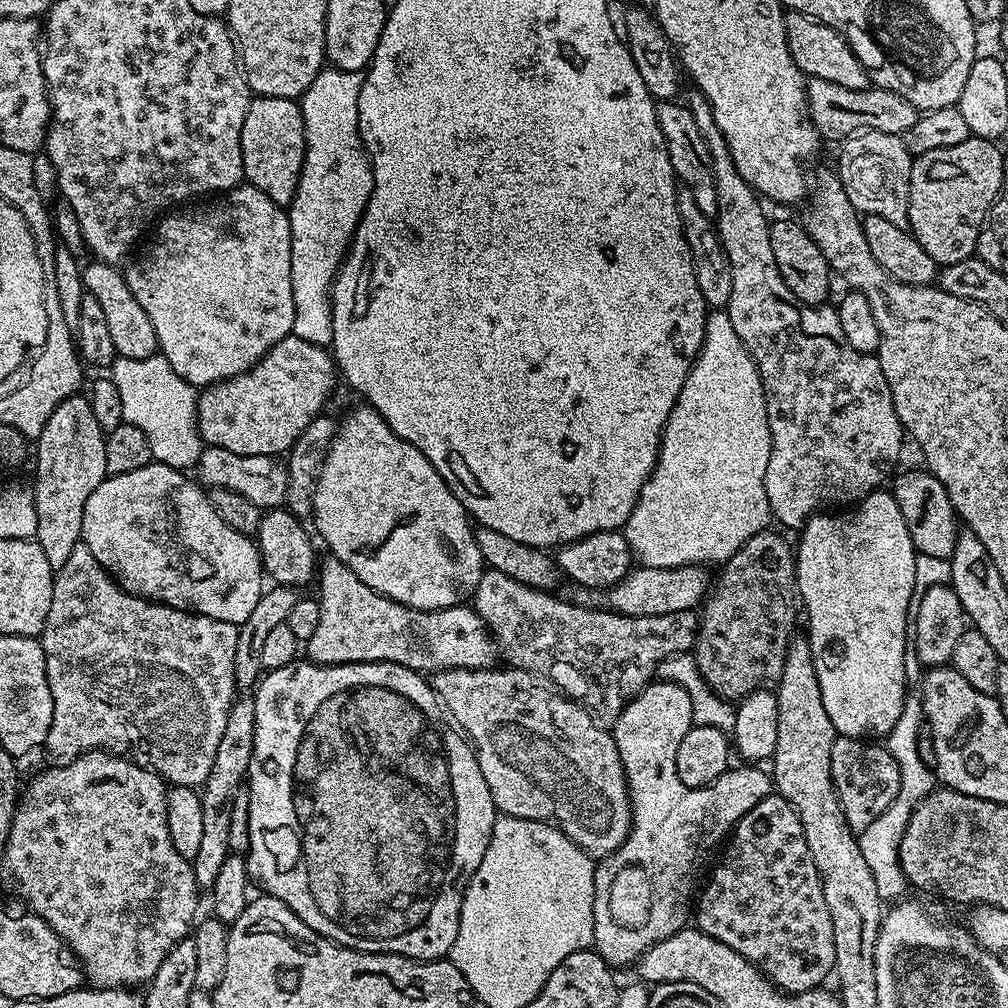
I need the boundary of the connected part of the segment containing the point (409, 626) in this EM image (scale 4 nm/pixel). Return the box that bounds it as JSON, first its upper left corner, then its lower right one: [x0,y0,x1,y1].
[306,554,498,674]

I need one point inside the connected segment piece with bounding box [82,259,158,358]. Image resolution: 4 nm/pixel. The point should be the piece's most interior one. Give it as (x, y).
(133, 334)

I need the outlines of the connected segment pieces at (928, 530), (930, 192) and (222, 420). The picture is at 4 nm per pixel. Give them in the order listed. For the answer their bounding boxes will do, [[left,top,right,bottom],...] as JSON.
[[890,470,958,560],[908,138,1006,266],[196,335,338,456]]

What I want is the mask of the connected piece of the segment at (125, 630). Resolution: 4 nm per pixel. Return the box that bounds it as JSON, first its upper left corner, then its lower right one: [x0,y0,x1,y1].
[39,542,239,789]

